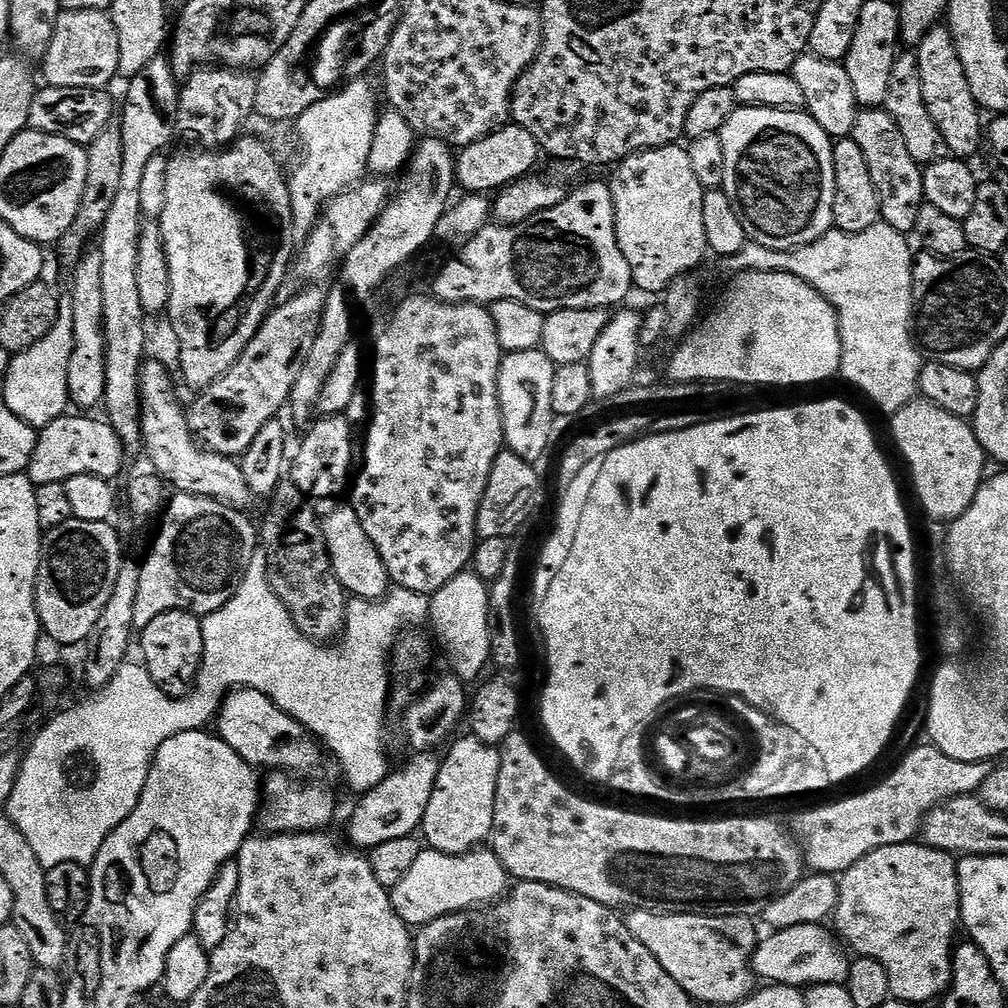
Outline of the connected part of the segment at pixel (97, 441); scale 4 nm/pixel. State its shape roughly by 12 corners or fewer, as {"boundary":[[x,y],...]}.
{"boundary":[[65,414],[39,429],[37,486],[117,479],[124,444],[107,419]]}

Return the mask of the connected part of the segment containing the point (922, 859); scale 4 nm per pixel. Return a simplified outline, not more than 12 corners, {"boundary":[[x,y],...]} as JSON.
{"boundary":[[882,846],[838,880],[839,939],[892,996],[943,997],[957,861]]}

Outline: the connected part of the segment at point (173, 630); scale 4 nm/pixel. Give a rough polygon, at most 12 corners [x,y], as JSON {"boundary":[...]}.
{"boundary":[[158,614],[138,636],[168,696],[187,696],[204,657],[201,617]]}

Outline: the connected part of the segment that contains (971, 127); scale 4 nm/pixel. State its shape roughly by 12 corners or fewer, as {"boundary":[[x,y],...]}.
{"boundary":[[947,26],[915,45],[922,98],[949,153],[971,161],[986,120]]}

